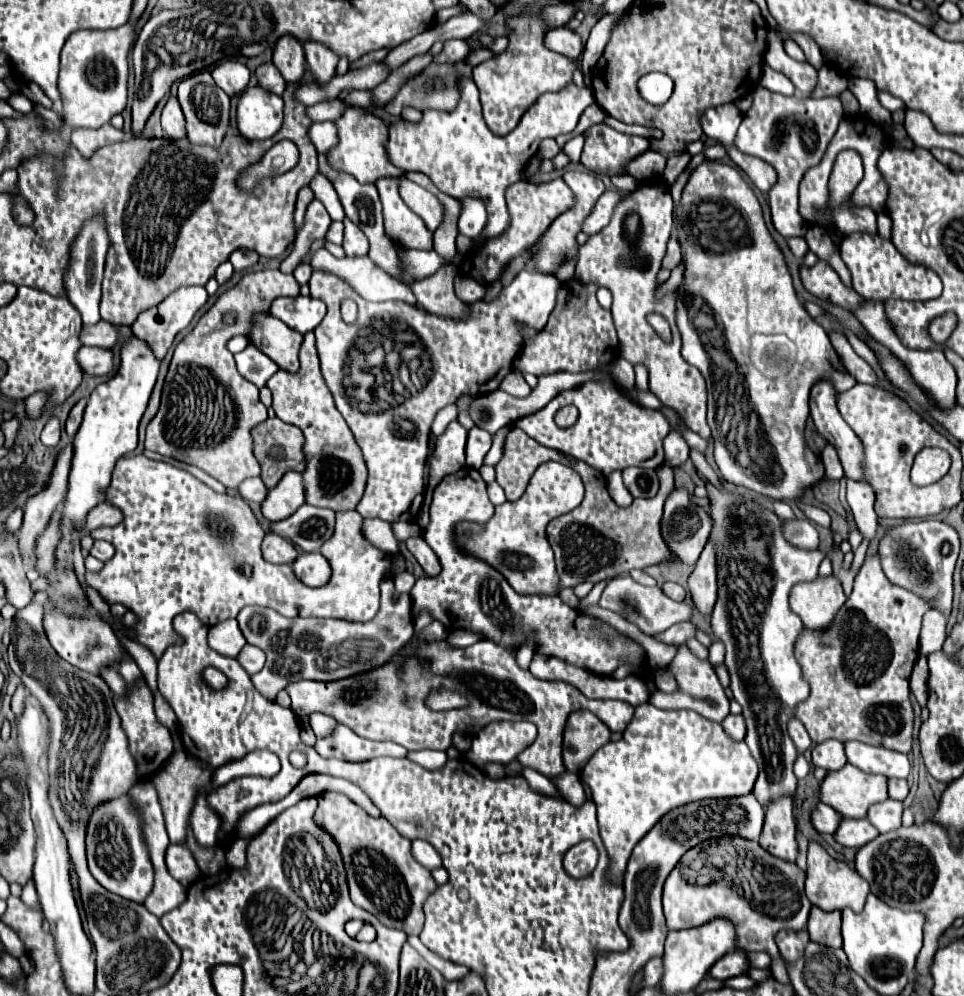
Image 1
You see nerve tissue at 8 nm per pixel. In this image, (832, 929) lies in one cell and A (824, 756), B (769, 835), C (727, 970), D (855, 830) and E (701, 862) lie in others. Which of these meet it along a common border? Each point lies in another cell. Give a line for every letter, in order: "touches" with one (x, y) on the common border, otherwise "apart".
A: apart
B: apart
C: apart
D: apart
E: touches (808, 917)

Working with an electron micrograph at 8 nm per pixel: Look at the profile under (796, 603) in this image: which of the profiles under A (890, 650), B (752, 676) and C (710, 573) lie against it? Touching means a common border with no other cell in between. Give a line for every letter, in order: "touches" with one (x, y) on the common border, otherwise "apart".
A: touches (831, 622)
B: touches (788, 599)
C: apart

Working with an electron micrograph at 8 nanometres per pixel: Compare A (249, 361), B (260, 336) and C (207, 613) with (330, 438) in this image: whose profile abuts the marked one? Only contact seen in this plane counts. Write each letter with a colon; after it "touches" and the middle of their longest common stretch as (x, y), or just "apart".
A: touches (271, 376)
B: touches (298, 360)
C: touches (345, 510)

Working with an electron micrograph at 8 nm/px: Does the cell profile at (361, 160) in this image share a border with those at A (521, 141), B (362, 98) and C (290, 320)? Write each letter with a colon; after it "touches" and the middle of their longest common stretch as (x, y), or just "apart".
A: touches (386, 152)
B: touches (356, 106)
C: apart

